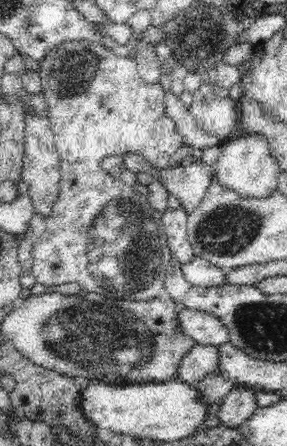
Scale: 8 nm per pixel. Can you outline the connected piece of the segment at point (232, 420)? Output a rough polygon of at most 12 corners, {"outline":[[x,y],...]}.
{"outline":[[237,385],[216,416],[238,430],[257,408],[256,390]]}

